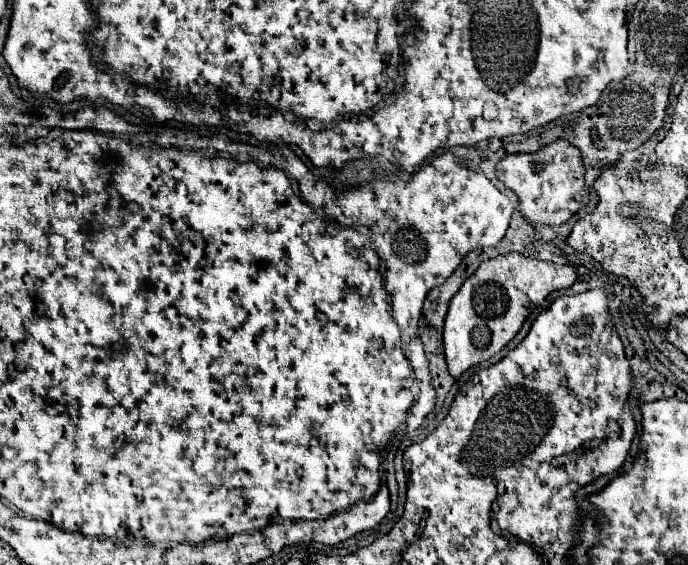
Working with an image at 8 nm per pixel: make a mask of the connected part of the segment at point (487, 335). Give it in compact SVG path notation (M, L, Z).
M517 253L483 261L479 269L469 279L465 279L449 305L443 333L449 373L459 377L469 367L499 353L517 335L533 307L543 303L549 293L571 287L575 279L577 273L571 265L529 259Z

